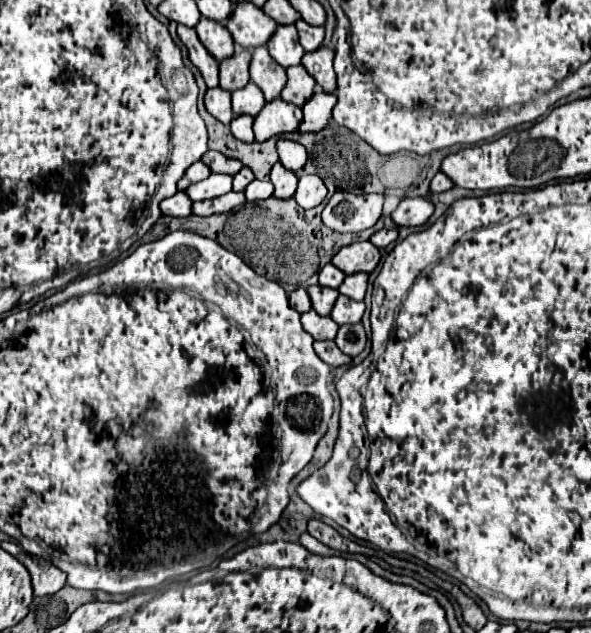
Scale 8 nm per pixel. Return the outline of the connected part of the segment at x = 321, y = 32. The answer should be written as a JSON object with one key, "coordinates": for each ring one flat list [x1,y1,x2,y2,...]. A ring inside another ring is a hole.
{"coordinates":[[299,19,295,23,297,31,299,31,299,43,303,45,303,49,309,51,317,51,317,47,323,45,323,37,325,37,325,29,323,27,313,27,307,25,303,19]]}

